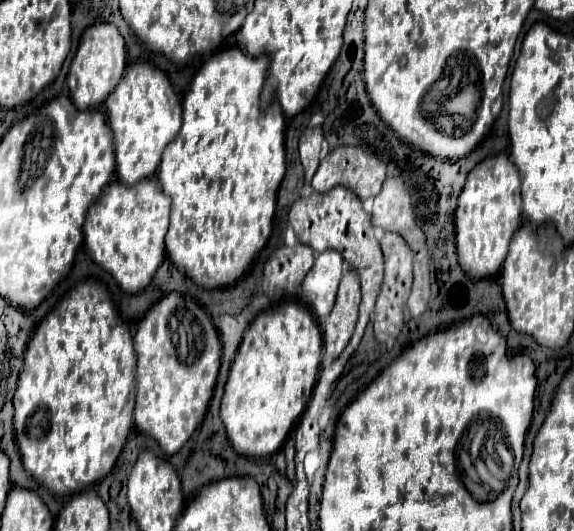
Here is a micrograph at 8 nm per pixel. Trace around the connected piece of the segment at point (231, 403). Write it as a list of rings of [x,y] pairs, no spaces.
[[[283,302],[253,320],[231,364],[221,402],[227,438],[239,456],[269,458],[281,450],[287,434],[311,400],[321,348],[319,326],[309,308],[299,302]]]

